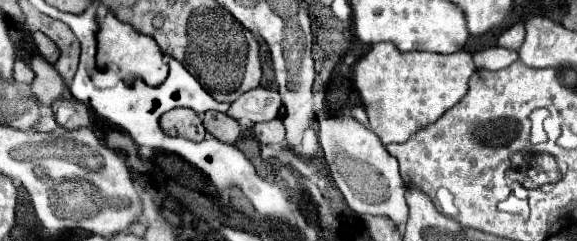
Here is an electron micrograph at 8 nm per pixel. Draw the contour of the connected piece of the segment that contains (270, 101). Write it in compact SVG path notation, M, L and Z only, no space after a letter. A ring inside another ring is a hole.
M255 87L247 93L243 93L237 101L231 103L227 115L233 119L249 119L253 123L269 121L279 115L281 109L281 97L275 89Z

